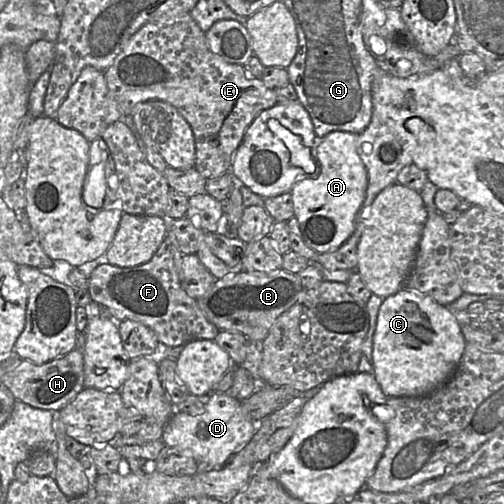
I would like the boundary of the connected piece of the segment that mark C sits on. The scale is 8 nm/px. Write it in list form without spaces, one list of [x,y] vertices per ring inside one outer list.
[[[403,288],[383,299],[373,335],[374,376],[387,397],[420,398],[445,385],[464,353],[466,341],[454,314],[430,296]]]

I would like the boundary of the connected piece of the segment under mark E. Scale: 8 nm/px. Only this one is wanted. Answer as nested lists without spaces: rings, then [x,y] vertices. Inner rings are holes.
[[[190,13],[162,17],[161,19],[144,24],[129,39],[121,53],[114,60],[113,64],[105,71],[105,78],[109,93],[115,99],[121,111],[121,118],[122,116],[131,116],[132,118],[132,110],[134,106],[140,102],[161,100],[173,105],[192,128],[196,147],[195,168],[206,179],[220,176],[224,173],[231,173],[234,155],[244,138],[247,128],[263,110],[269,109],[277,103],[275,90],[265,86],[261,78],[255,78],[248,75],[243,65],[226,62],[210,50],[205,37],[205,32],[198,27]]]

